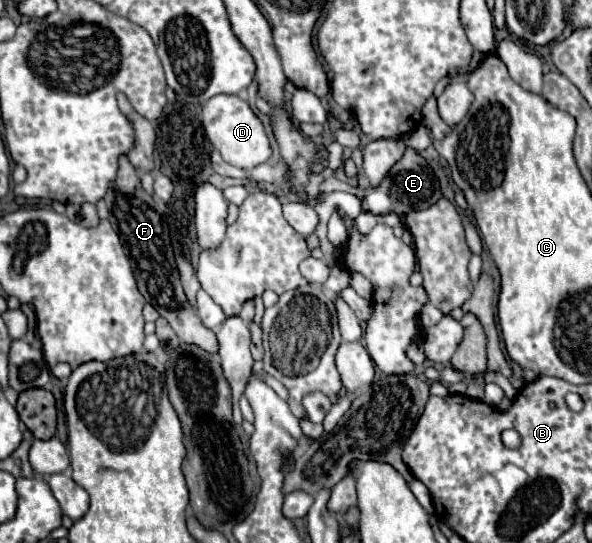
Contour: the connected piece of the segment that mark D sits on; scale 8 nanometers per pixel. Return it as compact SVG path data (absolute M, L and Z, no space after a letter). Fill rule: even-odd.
M215 95L203 105L201 121L205 127L205 133L213 147L221 153L221 157L245 171L251 171L253 167L265 163L271 157L271 143L265 133L263 121L257 117L257 113L249 107L249 103L237 95Z

